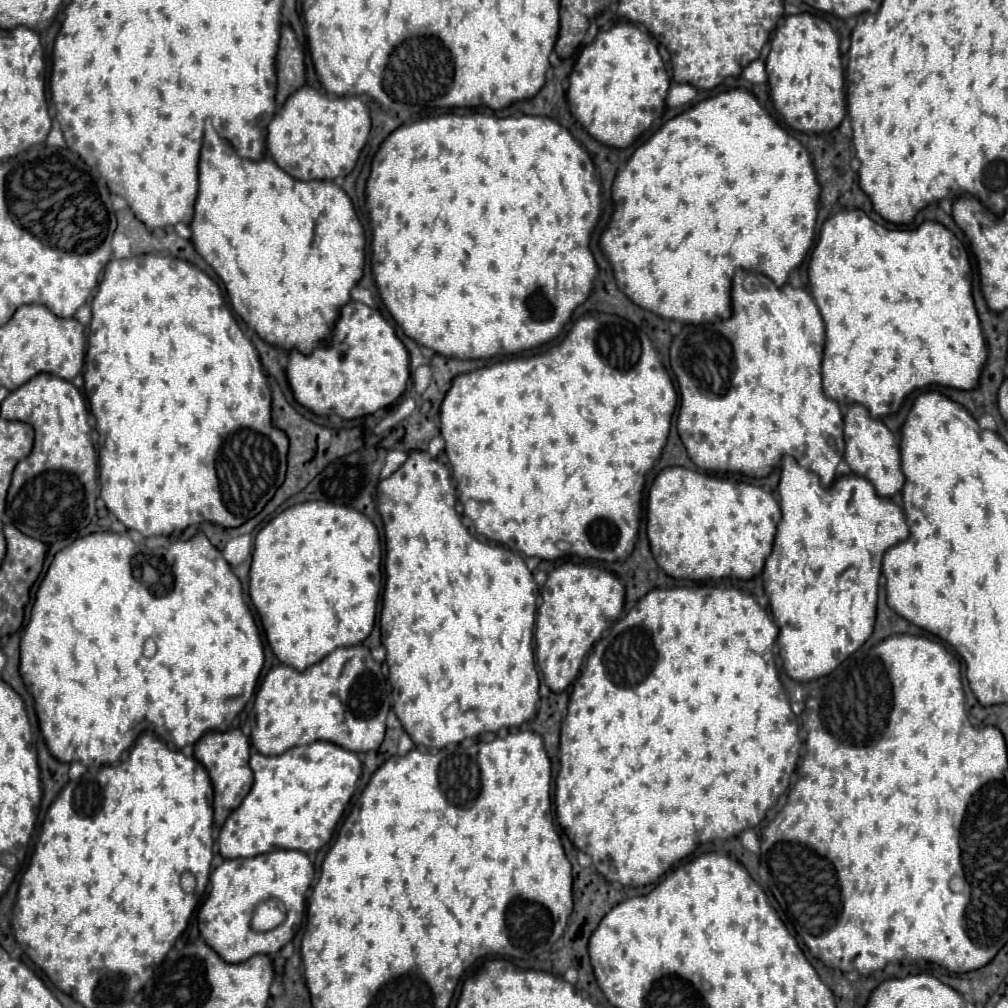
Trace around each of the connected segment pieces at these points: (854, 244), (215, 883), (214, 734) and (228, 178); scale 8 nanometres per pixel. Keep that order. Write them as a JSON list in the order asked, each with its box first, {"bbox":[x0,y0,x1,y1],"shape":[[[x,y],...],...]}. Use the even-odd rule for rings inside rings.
[{"bbox":[809,208,987,418],"shape":[[[853,208],[853,210],[841,210],[833,216],[829,216],[819,232],[819,242],[813,248],[811,260],[809,260],[809,288],[815,298],[815,304],[823,316],[825,322],[825,352],[823,352],[823,392],[833,398],[835,402],[845,402],[845,404],[863,404],[873,418],[881,418],[887,414],[895,414],[907,394],[911,394],[917,388],[925,388],[931,384],[939,386],[951,386],[959,390],[971,390],[977,386],[979,374],[983,370],[983,364],[987,360],[987,346],[985,338],[981,332],[979,316],[971,298],[971,266],[969,266],[969,256],[963,244],[957,240],[957,236],[945,228],[939,222],[925,220],[913,230],[887,230],[885,226],[879,226],[873,222],[863,210]]]},{"bbox":[197,850,313,964],"shape":[[[275,850],[253,858],[235,858],[225,860],[219,868],[211,872],[211,890],[197,912],[199,932],[203,940],[231,964],[245,962],[255,954],[273,954],[279,952],[295,934],[303,920],[305,912],[305,894],[313,880],[313,864],[307,854],[299,850]],[[275,898],[285,904],[287,918],[273,930],[255,932],[251,928],[251,916],[263,900]]]},{"bbox":[193,728,253,826],"shape":[[[239,728],[225,732],[209,730],[207,734],[203,734],[203,738],[199,738],[199,742],[195,742],[193,756],[209,770],[215,790],[215,800],[213,800],[215,824],[223,826],[227,816],[243,802],[243,798],[249,794],[253,786],[253,772],[249,768],[249,740]]]},{"bbox":[189,124,365,354],"shape":[[[207,124],[205,136],[203,136],[203,146],[201,146],[201,158],[199,158],[199,192],[197,192],[197,200],[195,200],[193,210],[195,212],[193,212],[193,220],[191,220],[189,228],[191,228],[191,242],[193,242],[195,250],[199,250],[203,260],[207,264],[211,264],[213,270],[223,280],[233,310],[251,328],[255,328],[257,334],[265,342],[285,346],[287,350],[297,348],[303,354],[309,354],[319,342],[327,342],[327,338],[331,336],[331,326],[335,324],[341,306],[351,300],[349,290],[359,282],[359,278],[363,274],[363,262],[365,262],[365,258],[363,258],[363,246],[365,246],[363,228],[361,228],[361,222],[357,220],[357,214],[353,210],[349,196],[343,192],[341,186],[337,186],[333,180],[307,180],[307,182],[303,182],[303,180],[291,178],[283,168],[275,166],[275,162],[269,158],[269,154],[263,154],[263,158],[259,158],[259,160],[247,160],[247,158],[243,160],[241,156],[237,156],[233,146],[225,138],[221,138],[211,124]]]}]

